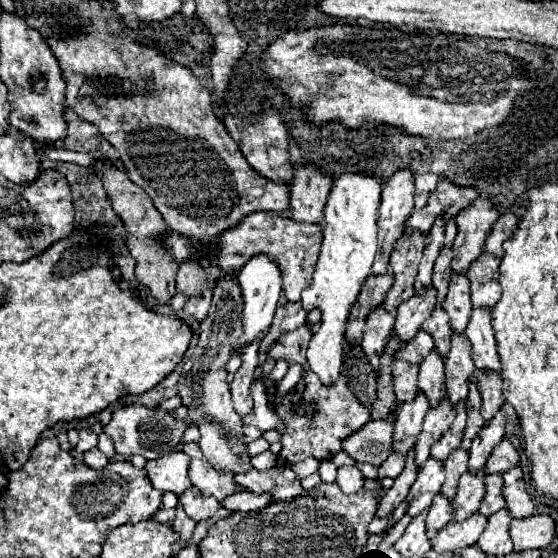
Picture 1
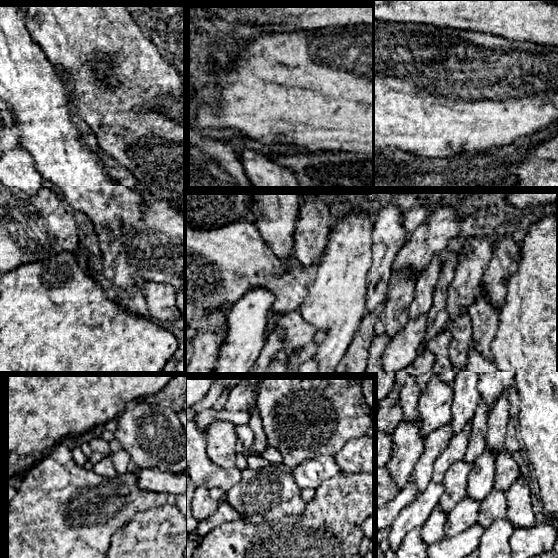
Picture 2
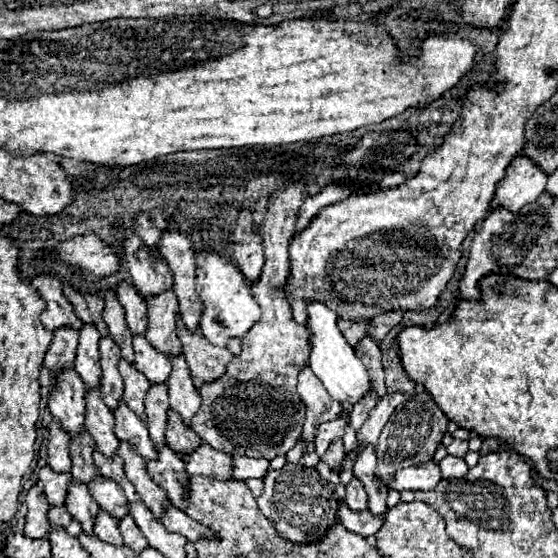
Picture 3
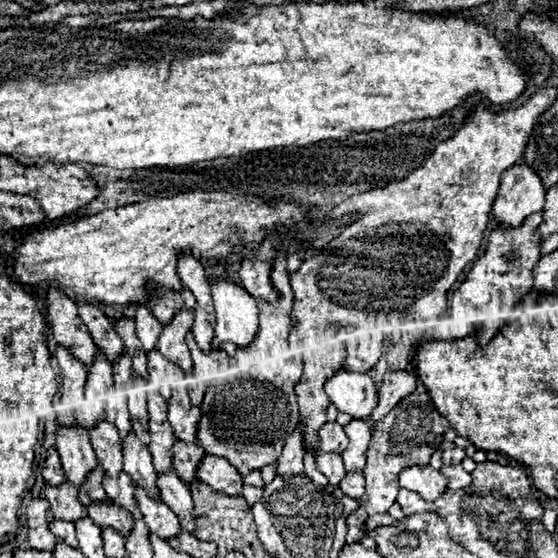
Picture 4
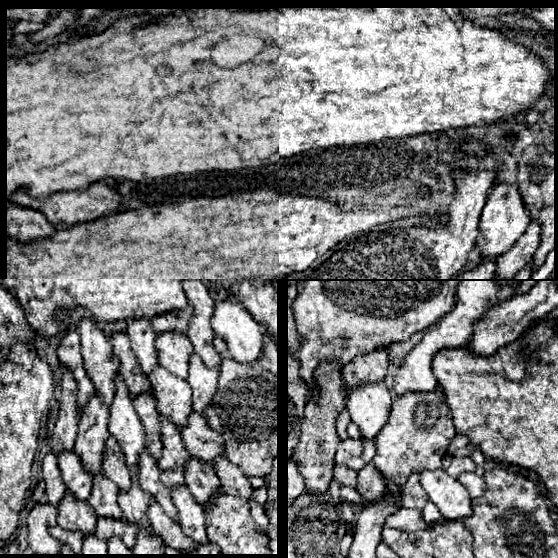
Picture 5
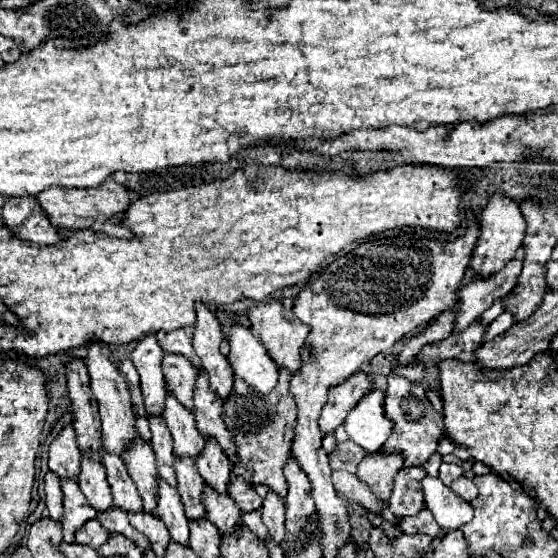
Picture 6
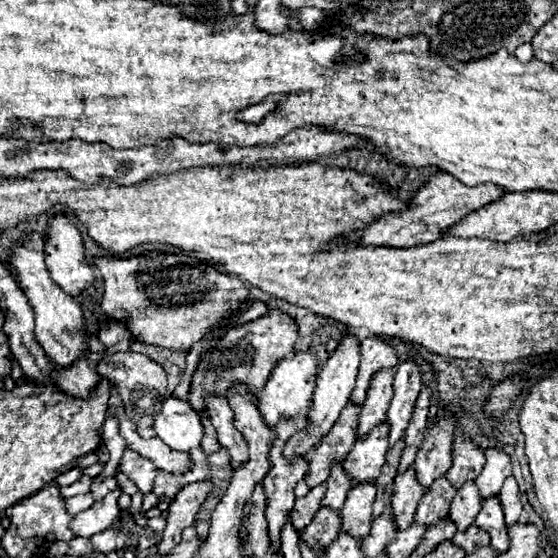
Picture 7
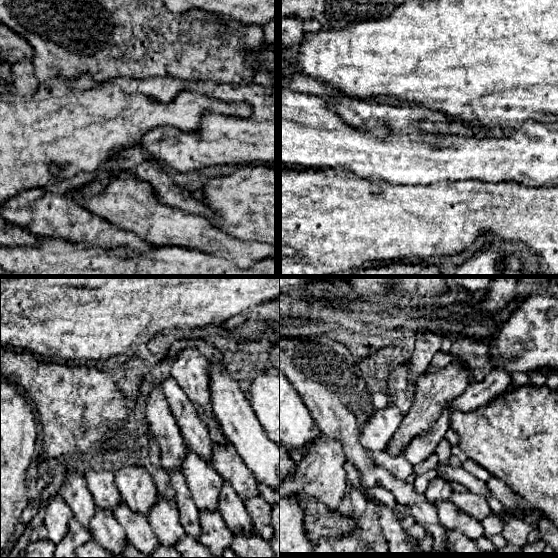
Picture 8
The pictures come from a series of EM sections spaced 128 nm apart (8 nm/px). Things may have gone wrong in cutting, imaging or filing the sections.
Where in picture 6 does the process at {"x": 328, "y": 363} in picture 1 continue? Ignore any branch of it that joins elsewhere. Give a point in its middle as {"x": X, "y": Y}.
{"x": 248, "y": 360}

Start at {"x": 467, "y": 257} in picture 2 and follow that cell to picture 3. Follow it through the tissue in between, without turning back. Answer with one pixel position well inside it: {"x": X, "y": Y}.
{"x": 88, "y": 308}

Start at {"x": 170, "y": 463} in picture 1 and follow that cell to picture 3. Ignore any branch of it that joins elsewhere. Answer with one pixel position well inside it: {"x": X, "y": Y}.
{"x": 426, "y": 477}

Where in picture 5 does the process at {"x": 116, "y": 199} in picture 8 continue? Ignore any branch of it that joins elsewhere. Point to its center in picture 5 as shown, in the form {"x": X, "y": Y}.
{"x": 69, "y": 208}

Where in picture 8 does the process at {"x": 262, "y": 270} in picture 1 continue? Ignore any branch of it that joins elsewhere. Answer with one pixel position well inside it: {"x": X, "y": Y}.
{"x": 375, "y": 436}

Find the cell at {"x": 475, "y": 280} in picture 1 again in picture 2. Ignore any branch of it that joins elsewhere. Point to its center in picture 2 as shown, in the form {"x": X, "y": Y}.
{"x": 484, "y": 318}

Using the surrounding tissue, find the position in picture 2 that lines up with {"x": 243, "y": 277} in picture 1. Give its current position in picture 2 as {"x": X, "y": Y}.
{"x": 244, "y": 285}

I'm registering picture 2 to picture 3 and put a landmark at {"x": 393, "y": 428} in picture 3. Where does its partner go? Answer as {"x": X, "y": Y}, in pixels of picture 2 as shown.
{"x": 173, "y": 431}

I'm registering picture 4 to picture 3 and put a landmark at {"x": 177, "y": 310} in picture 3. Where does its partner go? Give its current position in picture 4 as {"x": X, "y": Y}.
{"x": 183, "y": 306}

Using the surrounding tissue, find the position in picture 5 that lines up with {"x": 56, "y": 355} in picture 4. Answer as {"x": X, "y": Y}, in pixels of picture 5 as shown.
{"x": 50, "y": 352}

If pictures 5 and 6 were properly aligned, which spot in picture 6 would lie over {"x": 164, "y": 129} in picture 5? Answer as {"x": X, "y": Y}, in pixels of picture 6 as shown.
{"x": 157, "y": 121}

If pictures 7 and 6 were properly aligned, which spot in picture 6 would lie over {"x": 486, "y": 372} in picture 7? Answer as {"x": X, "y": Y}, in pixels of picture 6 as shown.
{"x": 69, "y": 371}

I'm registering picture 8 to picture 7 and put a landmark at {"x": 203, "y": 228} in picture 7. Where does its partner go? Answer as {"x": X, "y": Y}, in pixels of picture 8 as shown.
{"x": 360, "y": 222}

